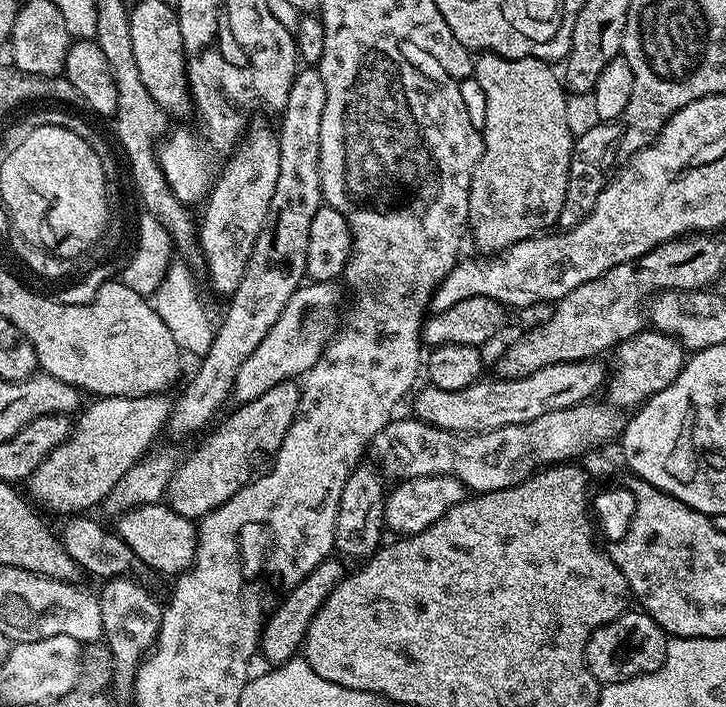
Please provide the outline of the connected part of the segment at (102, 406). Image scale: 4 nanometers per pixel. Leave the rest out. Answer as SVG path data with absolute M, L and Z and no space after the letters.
M164 394L154 396L102 396L91 401L88 409L85 407L79 413L80 421L74 424L74 431L68 439L61 442L26 480L26 485L32 491L31 499L37 505L45 504L52 512L65 514L84 514L95 506L103 505L106 494L114 490L114 482L130 470L139 460L144 459L153 447L159 432L165 431L168 416L172 412L173 401Z

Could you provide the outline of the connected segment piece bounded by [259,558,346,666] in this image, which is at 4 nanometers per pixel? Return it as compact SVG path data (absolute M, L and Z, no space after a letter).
M336 558L323 560L302 582L283 593L284 601L272 612L272 617L265 619L260 634L259 651L272 666L279 666L297 655L298 649L304 643L304 635L314 618L314 614L324 605L326 598L339 586L346 575L346 569L339 564Z

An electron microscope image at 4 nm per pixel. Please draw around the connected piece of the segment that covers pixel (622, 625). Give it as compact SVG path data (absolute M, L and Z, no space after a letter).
M626 610L614 622L594 630L586 642L586 662L601 685L626 682L635 676L651 676L666 662L670 637L664 629L643 610Z

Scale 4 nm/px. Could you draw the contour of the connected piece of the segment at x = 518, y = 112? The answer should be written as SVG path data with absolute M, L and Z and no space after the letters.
M491 54L481 55L479 59L474 64L474 80L484 91L484 149L472 175L468 228L470 240L472 236L473 242L484 251L481 253L499 254L518 242L531 240L559 221L562 202L566 198L574 131L568 125L569 97L565 85L549 61L533 56L511 60Z

